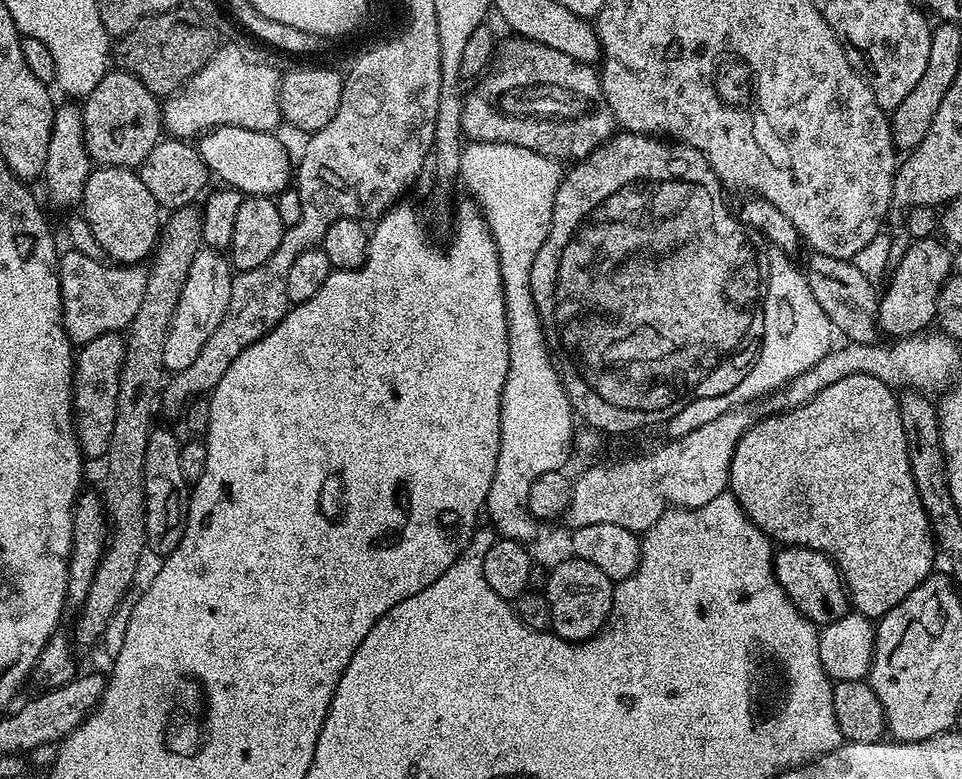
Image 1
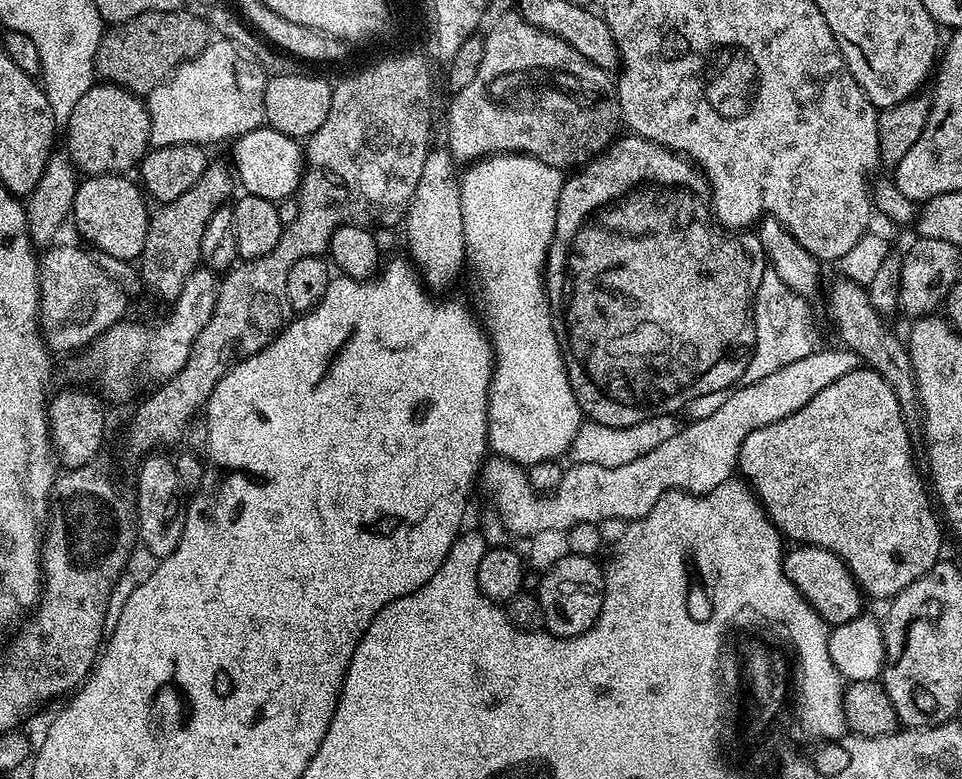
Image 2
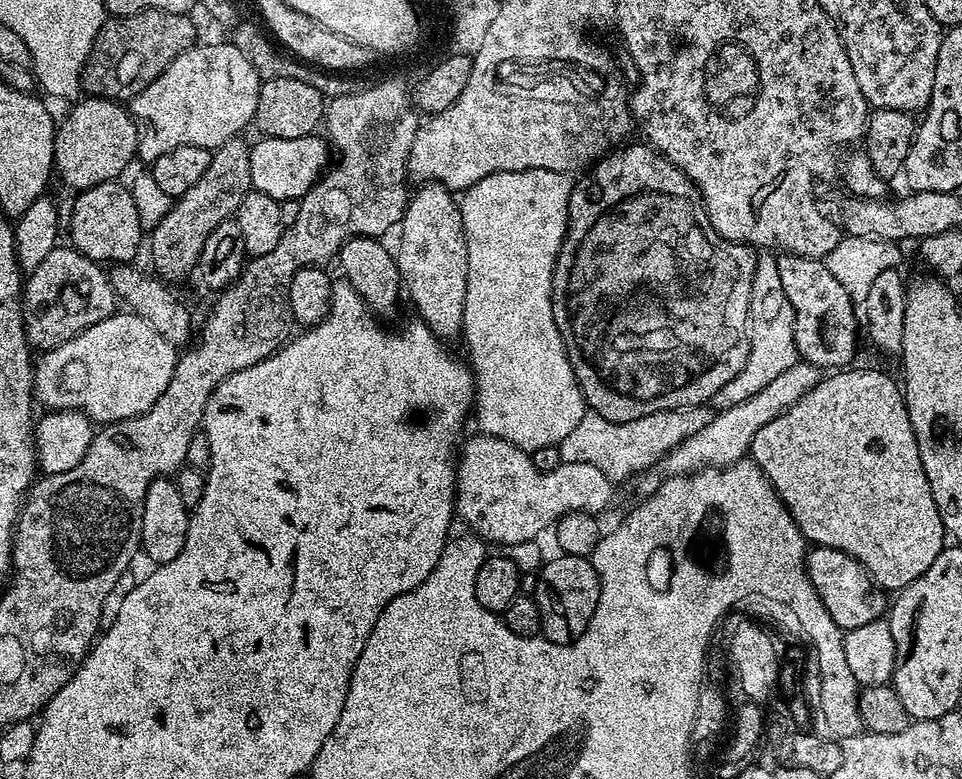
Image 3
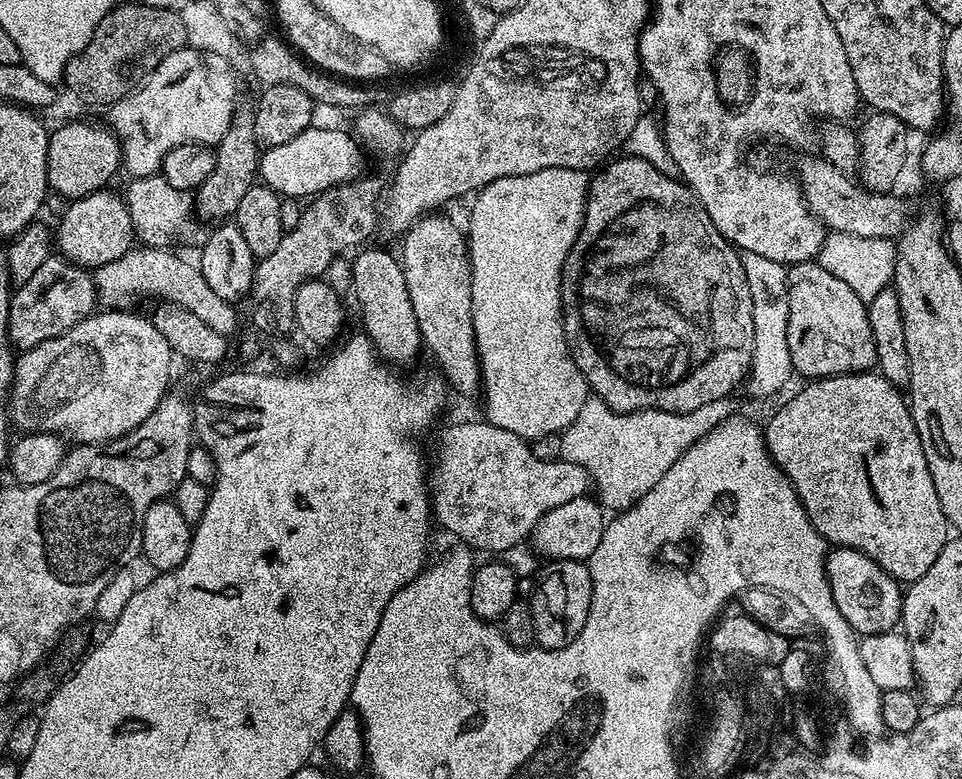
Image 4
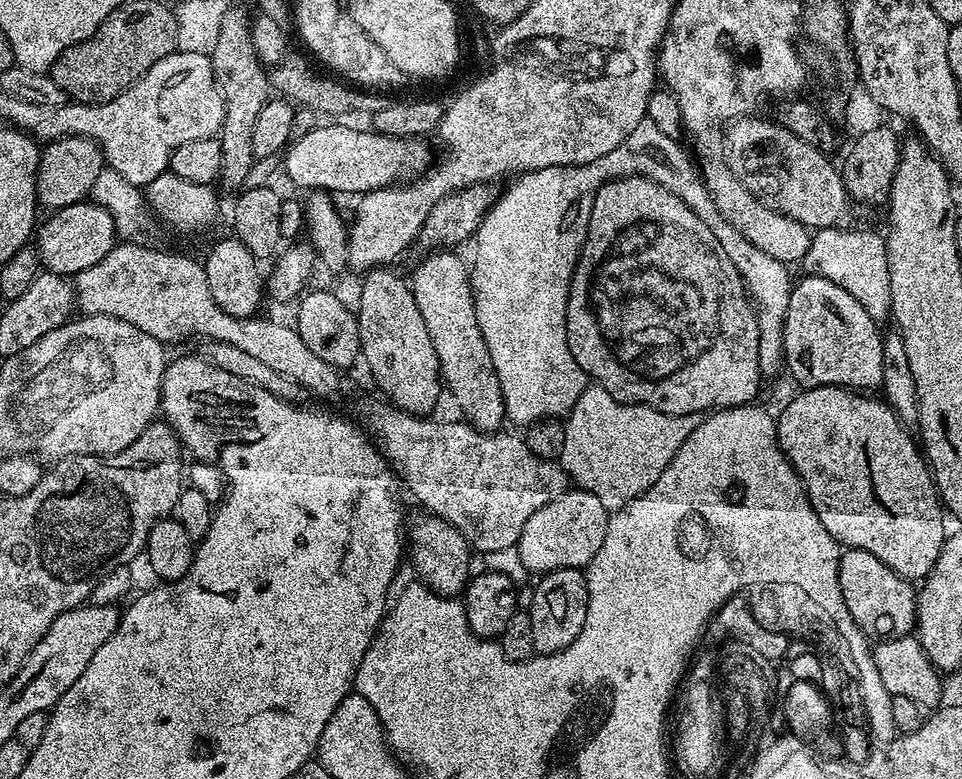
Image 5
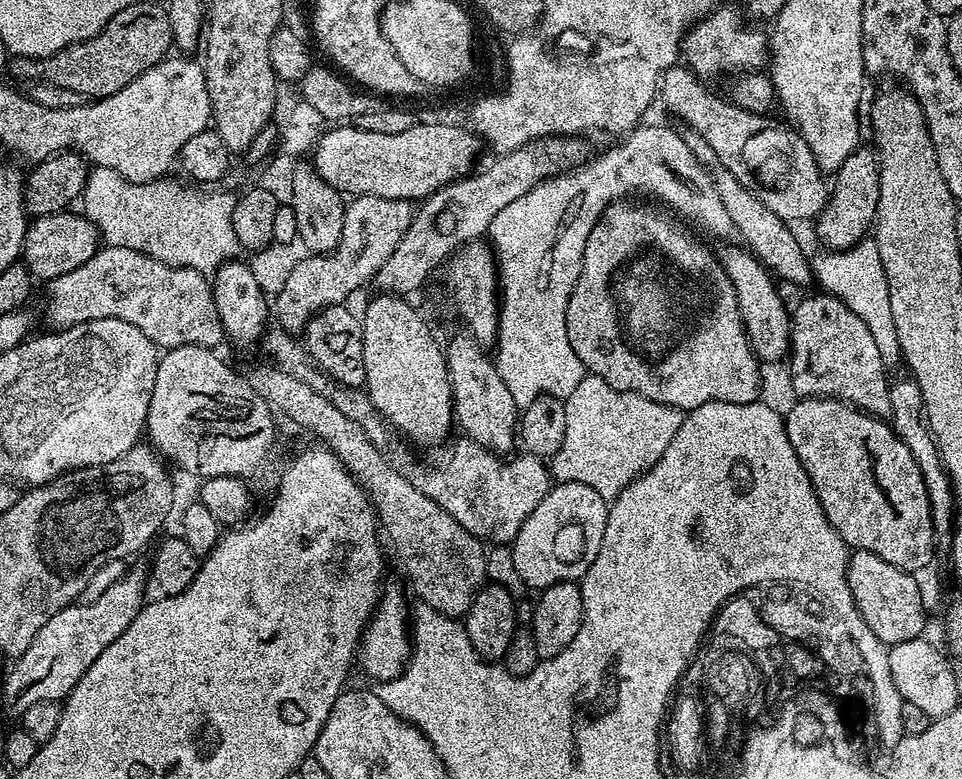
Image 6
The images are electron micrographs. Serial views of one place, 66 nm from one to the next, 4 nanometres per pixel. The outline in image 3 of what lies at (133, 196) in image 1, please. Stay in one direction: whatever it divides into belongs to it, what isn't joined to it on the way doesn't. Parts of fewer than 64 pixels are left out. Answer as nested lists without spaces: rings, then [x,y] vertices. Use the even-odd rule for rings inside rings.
[[[111,182],[96,185],[93,188],[81,191],[72,204],[72,240],[71,247],[86,258],[97,262],[132,262],[137,258],[136,251],[141,251],[142,236],[140,240],[140,208],[136,200],[123,188],[120,182]]]

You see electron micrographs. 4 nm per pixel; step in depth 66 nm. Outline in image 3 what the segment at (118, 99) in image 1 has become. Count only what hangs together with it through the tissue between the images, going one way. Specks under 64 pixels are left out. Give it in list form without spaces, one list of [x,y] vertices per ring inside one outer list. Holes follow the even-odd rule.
[[[88,96],[84,100],[77,99],[72,109],[59,121],[54,142],[53,169],[57,177],[74,188],[76,192],[93,188],[96,185],[111,183],[120,178],[120,174],[128,164],[137,157],[140,133],[137,121],[131,111],[123,103],[115,100],[104,100],[100,96]]]

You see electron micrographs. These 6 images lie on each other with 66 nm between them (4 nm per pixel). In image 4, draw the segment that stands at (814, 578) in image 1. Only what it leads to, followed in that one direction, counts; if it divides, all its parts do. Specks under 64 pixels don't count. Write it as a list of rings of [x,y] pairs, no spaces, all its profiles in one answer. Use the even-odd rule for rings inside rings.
[[[833,547],[828,555],[824,557],[824,569],[826,578],[830,582],[830,594],[834,594],[834,602],[838,605],[838,610],[846,622],[855,630],[857,637],[863,638],[891,632],[900,624],[900,615],[904,605],[904,592],[902,591],[901,581],[896,580],[878,562],[874,562],[866,554],[862,554],[853,548]]]

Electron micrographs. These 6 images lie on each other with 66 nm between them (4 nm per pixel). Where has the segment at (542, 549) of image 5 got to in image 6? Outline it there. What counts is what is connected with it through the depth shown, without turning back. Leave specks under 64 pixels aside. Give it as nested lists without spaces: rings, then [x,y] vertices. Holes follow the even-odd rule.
[[[582,482],[553,483],[512,539],[513,570],[535,590],[583,580],[594,558],[598,558],[609,507],[602,494],[590,490],[590,486],[582,486]]]

